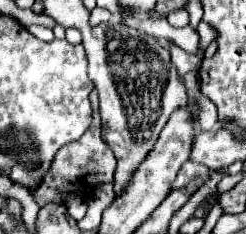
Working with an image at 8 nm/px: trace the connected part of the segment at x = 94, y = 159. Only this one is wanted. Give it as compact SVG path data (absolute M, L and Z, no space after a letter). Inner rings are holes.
M97 90L91 92L91 104L93 104L93 122L87 128L87 134L83 134L77 142L71 142L71 144L63 146L63 150L59 150L59 154L55 156L55 162L51 164L51 170L47 172L47 178L43 178L43 186L39 186L39 190L33 192L33 198L39 204L39 208L43 208L47 204L65 204L63 196L69 194L69 192L81 194L81 192L91 190L97 184L113 182L113 172L115 172L117 162L115 162L115 156L113 156L111 148L101 138L101 118L99 118Z

